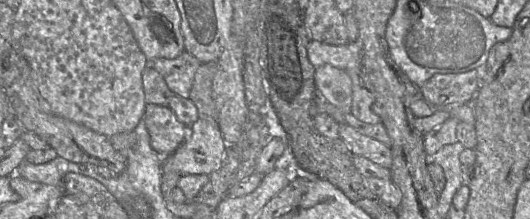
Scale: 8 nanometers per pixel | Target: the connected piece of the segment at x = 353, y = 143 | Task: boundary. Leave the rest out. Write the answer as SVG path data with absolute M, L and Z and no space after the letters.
M347 124L339 125L339 138L352 155L363 156L385 168L392 164L391 148L378 140L360 134Z

